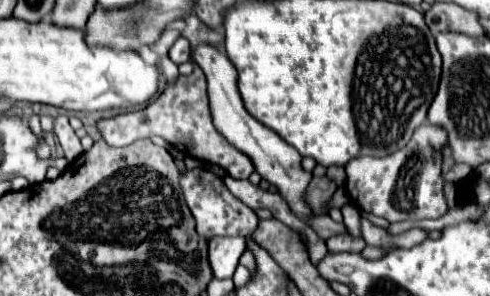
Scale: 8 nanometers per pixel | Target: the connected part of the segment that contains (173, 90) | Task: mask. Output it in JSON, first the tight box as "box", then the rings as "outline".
{"box":[97,62,255,178],"outline":[[[193,62],[193,72],[189,76],[179,76],[175,84],[165,82],[163,92],[155,98],[155,102],[147,104],[143,110],[133,110],[125,114],[117,114],[113,118],[103,118],[97,122],[97,128],[101,132],[101,138],[109,146],[129,146],[131,142],[139,138],[149,136],[161,136],[167,140],[173,148],[183,152],[185,156],[193,156],[203,162],[219,164],[227,170],[233,178],[249,178],[249,174],[255,170],[253,162],[241,154],[235,146],[231,146],[213,126],[211,112],[209,112],[209,98],[207,98],[207,82],[203,70]]]}

